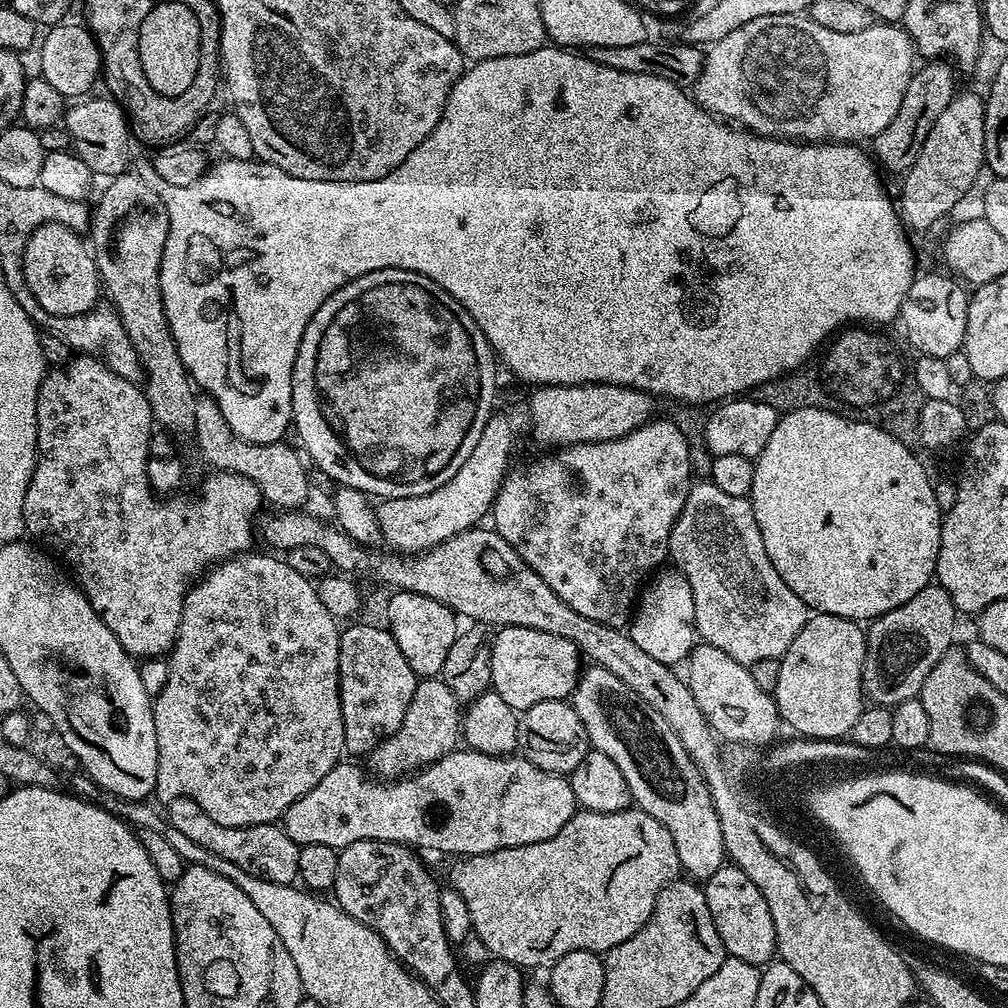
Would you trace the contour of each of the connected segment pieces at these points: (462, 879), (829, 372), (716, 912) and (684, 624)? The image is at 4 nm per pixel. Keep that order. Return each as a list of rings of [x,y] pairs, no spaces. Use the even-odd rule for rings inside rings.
[[[635,806],[626,807],[621,812],[580,810],[570,818],[570,822],[566,822],[566,826],[562,826],[562,830],[558,830],[558,834],[554,834],[554,838],[546,838],[546,842],[534,842],[530,846],[503,848],[477,856],[456,858],[451,862],[453,864],[452,869],[448,872],[448,880],[452,884],[449,885],[451,891],[460,895],[462,902],[466,902],[466,910],[470,910],[472,931],[476,932],[482,942],[486,944],[487,950],[495,959],[515,964],[521,970],[529,970],[528,968],[551,969],[553,964],[558,963],[566,954],[570,954],[574,950],[586,950],[597,954],[608,953],[614,946],[626,942],[626,938],[638,934],[638,930],[642,930],[642,926],[646,926],[646,922],[656,905],[656,900],[660,897],[660,892],[665,886],[673,883],[682,872],[678,850],[674,848],[674,838],[670,838],[670,830],[666,830],[666,826],[662,826],[662,822],[658,822],[658,818],[650,818],[650,814],[646,814]]]
[[[852,326],[841,331],[827,345],[829,348],[824,356],[822,383],[829,397],[836,399],[837,396],[852,408],[867,410],[883,400],[890,400],[901,387],[900,379],[906,376],[906,368],[900,365],[900,356],[892,349],[891,342],[876,332],[879,331],[868,326]]]
[[[731,862],[717,870],[703,889],[706,906],[710,906],[710,918],[714,918],[714,926],[718,930],[718,938],[722,938],[725,953],[742,962],[767,965],[777,955],[776,931],[770,906],[766,906],[766,898],[762,898],[762,890],[758,890],[758,886],[746,878],[743,870]]]
[[[671,571],[653,575],[639,593],[630,621],[630,635],[638,646],[642,646],[642,650],[646,650],[646,654],[658,658],[658,662],[676,666],[679,660],[680,663],[687,661],[692,655],[698,637],[694,618],[694,590],[690,590],[690,582],[686,582],[683,572]]]

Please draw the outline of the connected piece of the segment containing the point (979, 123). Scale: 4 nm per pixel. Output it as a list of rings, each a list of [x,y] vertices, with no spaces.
[[[964,92],[953,95],[950,106],[938,114],[938,122],[934,122],[934,130],[926,138],[922,150],[912,167],[907,169],[904,185],[898,196],[898,211],[901,221],[909,229],[917,228],[924,232],[932,228],[943,216],[951,213],[958,198],[973,185],[984,162],[984,121],[985,97],[976,92]]]

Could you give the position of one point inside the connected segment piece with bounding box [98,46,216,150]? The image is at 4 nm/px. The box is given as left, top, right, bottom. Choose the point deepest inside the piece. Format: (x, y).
(155, 119)

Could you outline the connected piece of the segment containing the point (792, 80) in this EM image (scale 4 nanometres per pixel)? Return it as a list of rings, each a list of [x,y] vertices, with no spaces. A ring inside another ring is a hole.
[[[774,14],[738,26],[738,30],[707,49],[694,98],[713,116],[759,136],[810,144],[868,142],[894,122],[914,71],[912,56],[912,37],[892,22],[874,22],[858,34],[838,34],[826,30],[826,26],[818,26],[818,22],[804,14]]]

